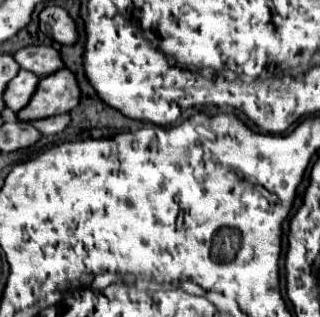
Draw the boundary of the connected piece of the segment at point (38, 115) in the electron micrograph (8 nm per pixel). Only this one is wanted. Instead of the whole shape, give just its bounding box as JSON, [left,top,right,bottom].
[17,69,79,121]

